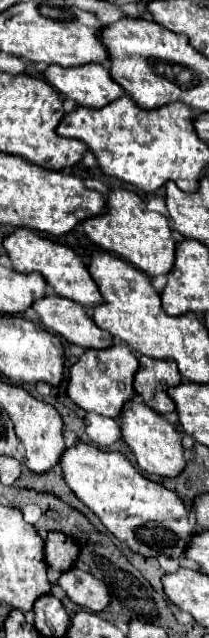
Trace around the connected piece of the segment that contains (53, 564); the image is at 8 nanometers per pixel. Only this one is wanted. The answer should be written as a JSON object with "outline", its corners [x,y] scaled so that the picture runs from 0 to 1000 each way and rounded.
{"outline":[[[230,835],[211,845],[211,876],[239,892],[258,895],[325,895],[364,879],[364,851],[325,839]]]}

